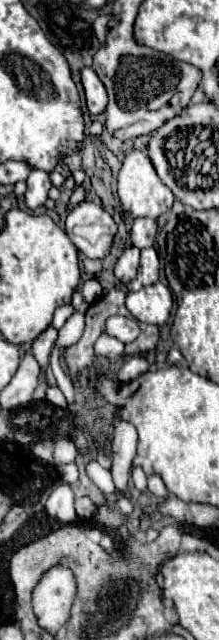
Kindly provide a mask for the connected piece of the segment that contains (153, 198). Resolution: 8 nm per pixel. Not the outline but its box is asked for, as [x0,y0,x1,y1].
[118,151,174,219]

